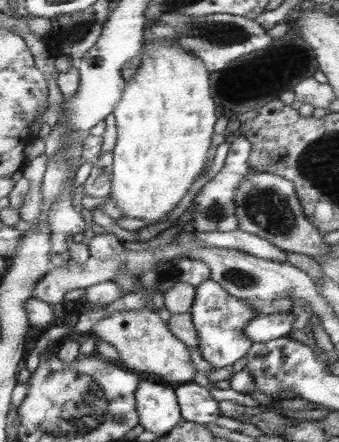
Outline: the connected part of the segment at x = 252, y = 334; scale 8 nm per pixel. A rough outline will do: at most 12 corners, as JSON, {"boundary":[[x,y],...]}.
{"boundary":[[257,314],[245,327],[253,342],[288,336],[294,316]]}

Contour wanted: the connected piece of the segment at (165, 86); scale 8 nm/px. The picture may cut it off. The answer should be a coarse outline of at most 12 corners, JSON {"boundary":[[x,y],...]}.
{"boundary":[[164,39],[113,112],[110,197],[159,223],[208,160],[209,69]]}

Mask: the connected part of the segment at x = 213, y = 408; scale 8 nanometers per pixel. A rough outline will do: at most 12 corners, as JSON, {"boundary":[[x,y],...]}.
{"boundary":[[195,382],[175,387],[186,421],[208,425],[221,415],[218,401]]}

